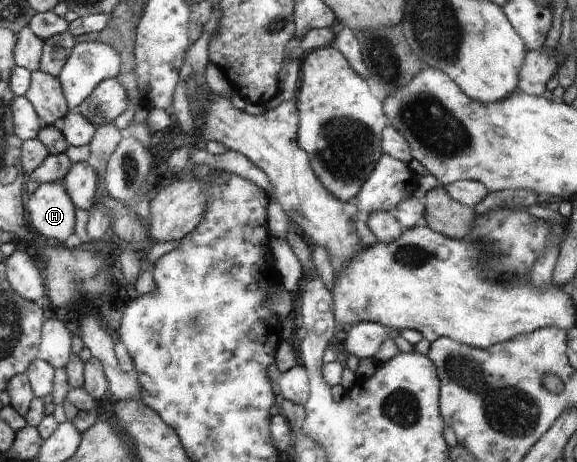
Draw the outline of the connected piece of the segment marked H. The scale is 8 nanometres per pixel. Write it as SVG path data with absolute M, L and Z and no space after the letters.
M63 182L42 184L28 202L34 229L52 243L65 244L76 233L76 208Z

